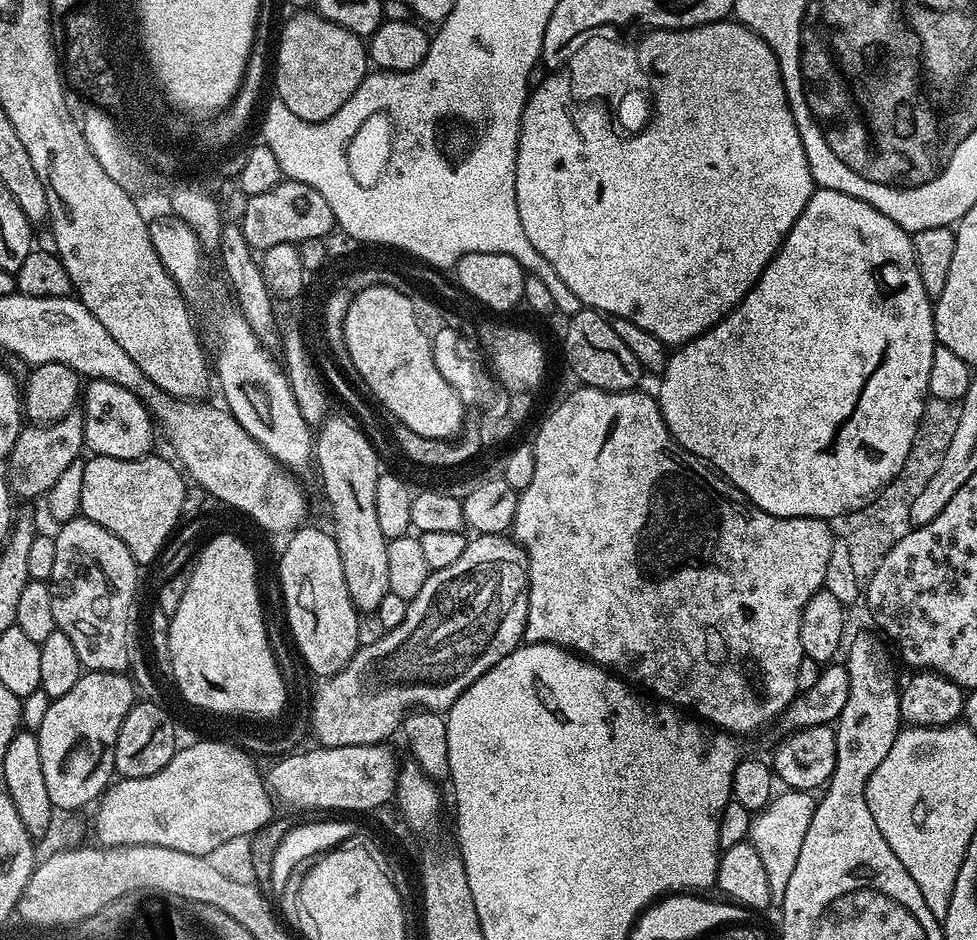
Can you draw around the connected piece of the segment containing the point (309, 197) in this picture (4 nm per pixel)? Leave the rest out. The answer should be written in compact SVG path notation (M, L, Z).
M284 178L270 190L249 196L243 202L244 213L238 216L242 234L249 246L260 254L270 246L299 245L303 240L327 237L327 232L336 228L336 219L330 206L326 206L326 198L322 198L314 186L306 186L306 182Z

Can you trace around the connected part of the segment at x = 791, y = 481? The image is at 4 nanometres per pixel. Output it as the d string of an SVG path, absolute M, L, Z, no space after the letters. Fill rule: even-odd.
M817 187L794 226L784 235L776 256L757 278L756 285L715 326L679 345L669 355L662 373L664 381L658 391L660 413L670 434L684 449L711 464L749 502L766 510L766 514L782 518L805 516L816 520L820 516L854 509L873 498L882 483L888 481L888 476L899 473L910 453L929 399L930 361L938 343L933 311L933 301L926 294L918 274L910 233L898 226L898 222L886 218L886 214L874 210L874 206L850 194L842 194L842 190Z

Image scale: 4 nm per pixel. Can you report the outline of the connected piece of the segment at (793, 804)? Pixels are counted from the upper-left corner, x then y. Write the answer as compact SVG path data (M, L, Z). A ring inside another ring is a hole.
M796 789L784 790L781 793L777 793L767 807L753 817L749 832L749 841L758 850L762 866L765 867L771 902L776 908L785 897L787 883L790 882L791 873L795 869L795 863L798 862L802 841L809 830L817 801L813 793Z

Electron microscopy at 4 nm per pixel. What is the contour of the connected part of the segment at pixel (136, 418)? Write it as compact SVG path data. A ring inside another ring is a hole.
M89 379L82 388L82 411L84 447L91 455L106 458L142 458L153 451L153 414L143 399L125 387L112 381Z

